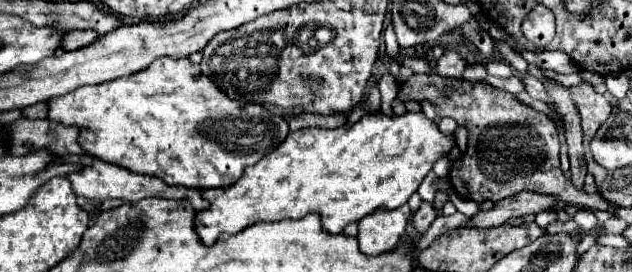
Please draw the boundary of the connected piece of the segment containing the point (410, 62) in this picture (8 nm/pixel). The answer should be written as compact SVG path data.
M405 57L401 61L401 65L410 67L410 69L413 70L415 73L428 73L431 68L427 60L422 60L422 59L411 59L409 57Z

